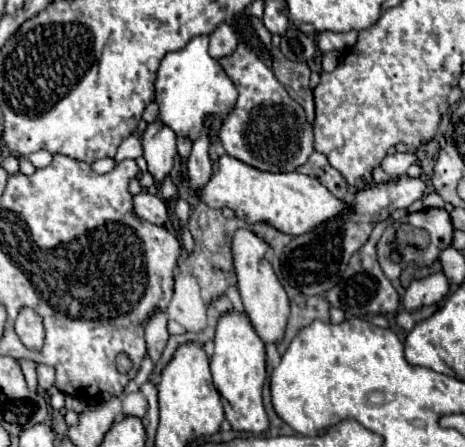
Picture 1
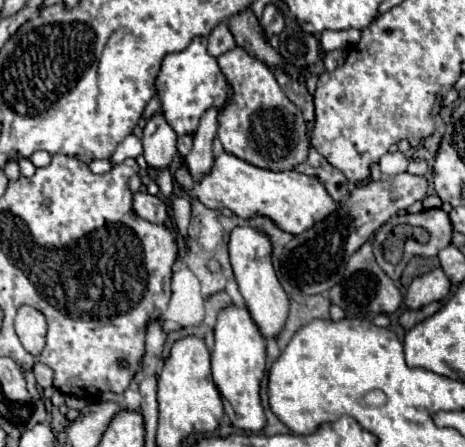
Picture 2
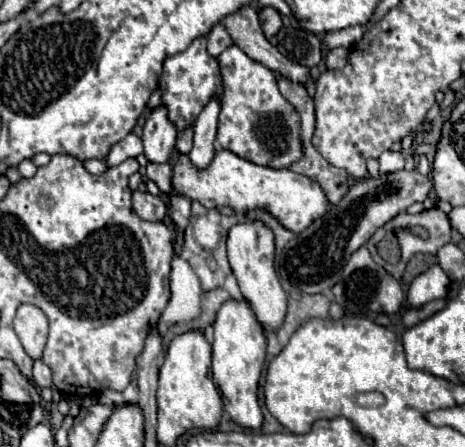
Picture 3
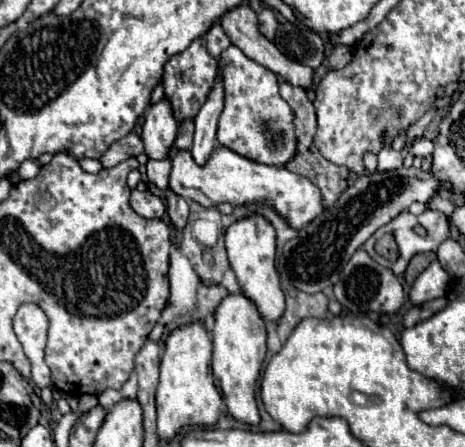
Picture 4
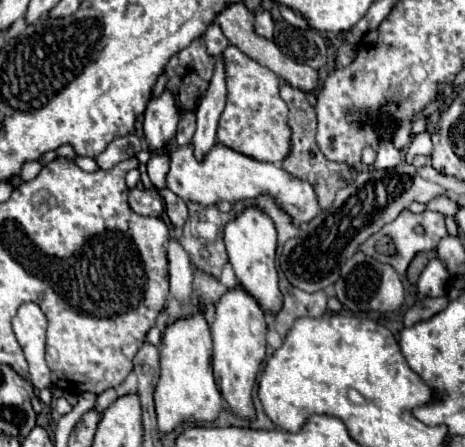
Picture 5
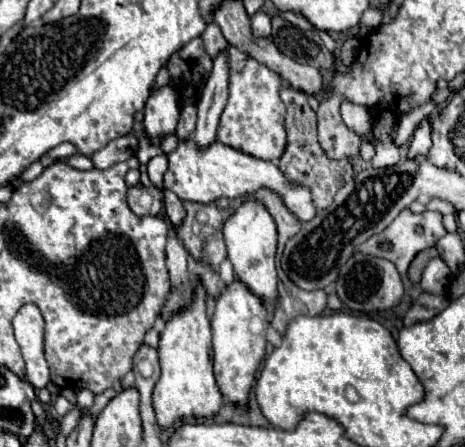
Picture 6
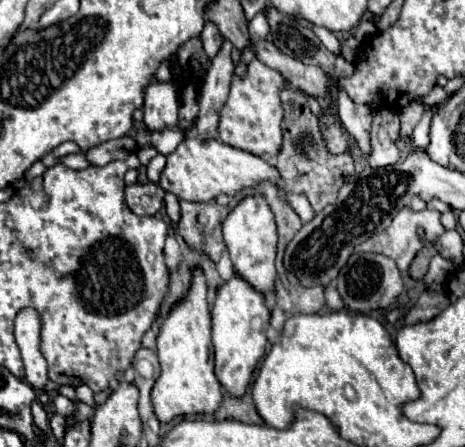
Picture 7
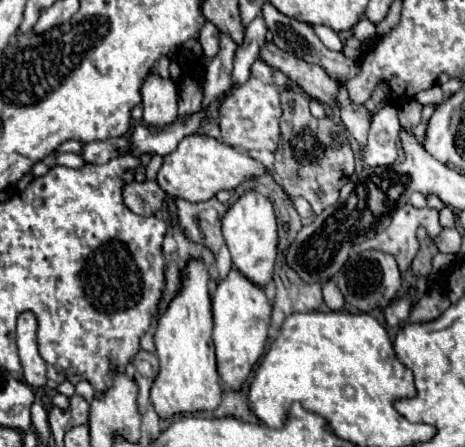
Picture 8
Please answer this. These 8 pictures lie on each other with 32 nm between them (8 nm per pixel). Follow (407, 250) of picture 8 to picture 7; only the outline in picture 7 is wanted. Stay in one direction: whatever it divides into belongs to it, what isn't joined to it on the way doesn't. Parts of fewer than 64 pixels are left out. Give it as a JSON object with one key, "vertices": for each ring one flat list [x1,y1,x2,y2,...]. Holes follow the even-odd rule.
{"vertices":[[404,206,404,208,394,216,392,224,390,224,382,234,376,234,376,236,368,238,364,244,356,246,356,252,380,252,380,254,386,254,386,256,390,256,392,260,396,260,396,264,398,264,398,268,400,268,400,274,402,274,402,276,408,276,408,266,410,266,412,258,416,256,416,252,422,248,422,240,420,240,418,234,416,234,416,230,418,230,420,226,424,228,426,240,430,240,430,242,434,242,436,236,440,236,440,232,444,232,444,226,440,224,440,212,428,210,428,208,416,212,416,210,408,208,408,206]]}

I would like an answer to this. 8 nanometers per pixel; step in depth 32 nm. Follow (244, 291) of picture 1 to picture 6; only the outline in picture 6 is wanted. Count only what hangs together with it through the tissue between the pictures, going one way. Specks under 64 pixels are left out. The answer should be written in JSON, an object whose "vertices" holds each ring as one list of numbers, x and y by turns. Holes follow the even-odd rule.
{"vertices":[[248,200,234,210,234,214,224,222,224,242,228,248,228,258,234,264,236,278,242,280,254,294,264,302,276,298,276,224,268,208,258,200]]}

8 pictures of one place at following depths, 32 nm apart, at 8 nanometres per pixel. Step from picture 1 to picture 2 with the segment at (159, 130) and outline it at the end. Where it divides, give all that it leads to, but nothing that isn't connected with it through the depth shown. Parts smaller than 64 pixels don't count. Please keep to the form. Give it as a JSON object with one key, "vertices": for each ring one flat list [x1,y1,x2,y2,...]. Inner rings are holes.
{"vertices":[[154,114,144,126,144,158,152,168,166,168,170,166,172,158,176,156,176,132,166,122,164,114]]}

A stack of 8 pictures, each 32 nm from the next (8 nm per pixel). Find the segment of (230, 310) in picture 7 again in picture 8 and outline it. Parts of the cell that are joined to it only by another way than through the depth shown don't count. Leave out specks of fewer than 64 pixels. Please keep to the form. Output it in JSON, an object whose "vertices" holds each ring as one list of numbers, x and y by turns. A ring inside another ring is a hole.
{"vertices":[[232,268,226,278,222,278,212,296,212,314,214,314,214,346,218,360,220,378,234,390,242,386,248,378,252,366,264,352,266,332,270,326,272,304,266,296,266,290,250,282,240,270]]}

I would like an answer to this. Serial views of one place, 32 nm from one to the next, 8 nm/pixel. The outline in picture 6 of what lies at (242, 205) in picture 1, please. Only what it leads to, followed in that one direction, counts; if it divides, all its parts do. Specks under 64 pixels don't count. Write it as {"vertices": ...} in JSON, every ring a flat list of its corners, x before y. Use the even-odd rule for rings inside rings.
{"vertices":[[192,138,180,142,178,148,168,154,168,170,164,174,164,188,172,190,180,200,208,204,208,202,218,200,220,196,236,198,236,196,252,194,262,186,276,190,282,196,284,204,302,222,308,222,316,216,316,208,310,200,310,192,306,188,288,184,288,180,284,180,284,174,272,162,244,154,236,148,222,144,222,142,212,142,208,148,200,148]]}

